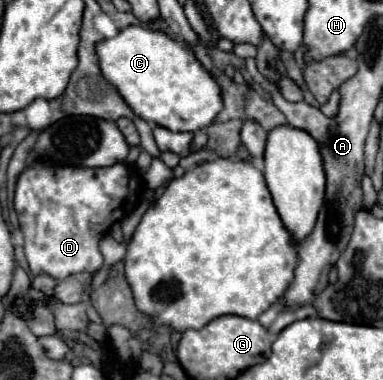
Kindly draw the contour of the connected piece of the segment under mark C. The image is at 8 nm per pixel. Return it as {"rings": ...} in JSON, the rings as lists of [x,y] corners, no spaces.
{"rings":[[[129,25],[115,37],[95,45],[101,75],[117,89],[131,111],[171,131],[199,131],[209,127],[223,109],[217,81],[201,67],[191,51],[161,31]]]}

